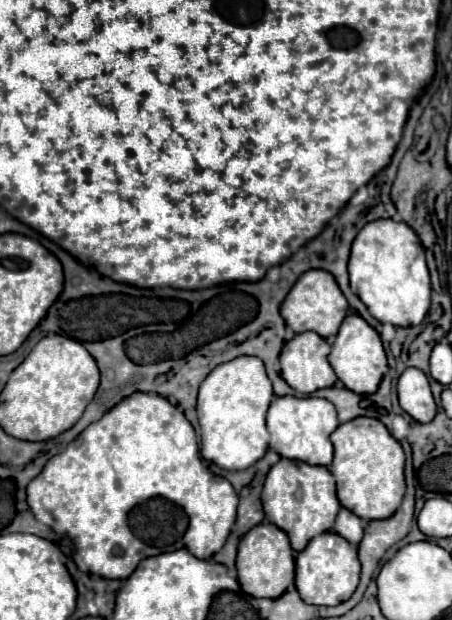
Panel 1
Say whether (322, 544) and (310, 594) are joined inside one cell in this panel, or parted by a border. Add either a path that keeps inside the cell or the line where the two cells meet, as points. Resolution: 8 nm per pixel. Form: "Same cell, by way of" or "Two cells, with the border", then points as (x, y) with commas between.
Same cell, by way of (318, 570)

